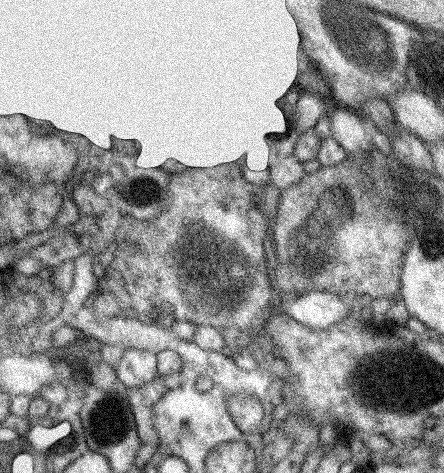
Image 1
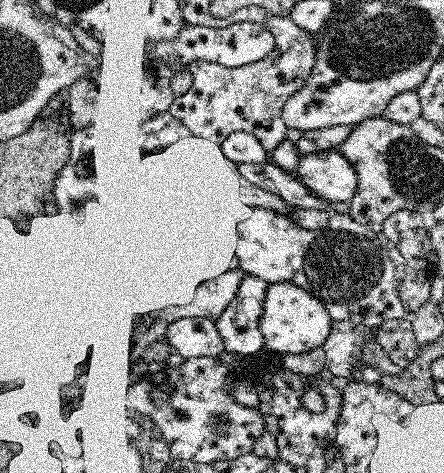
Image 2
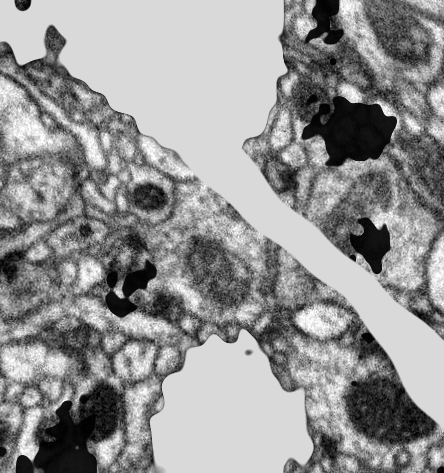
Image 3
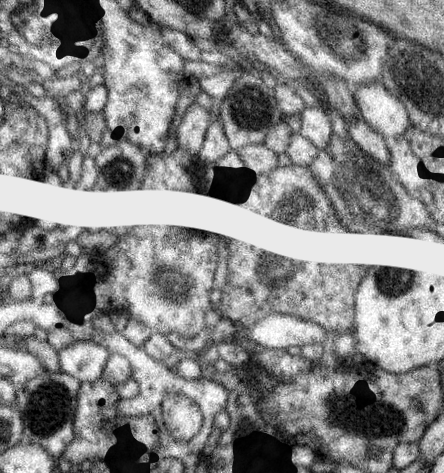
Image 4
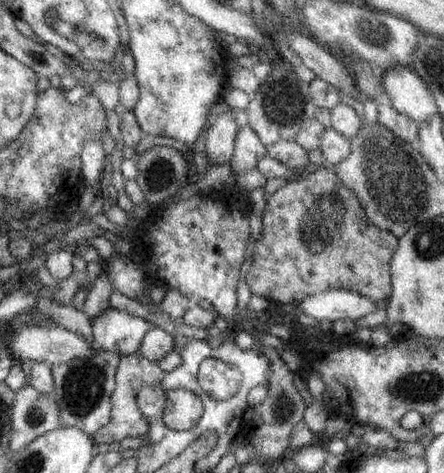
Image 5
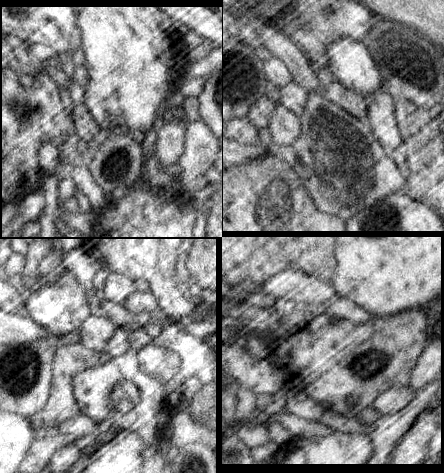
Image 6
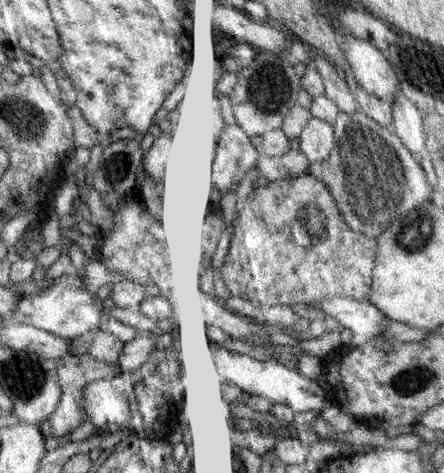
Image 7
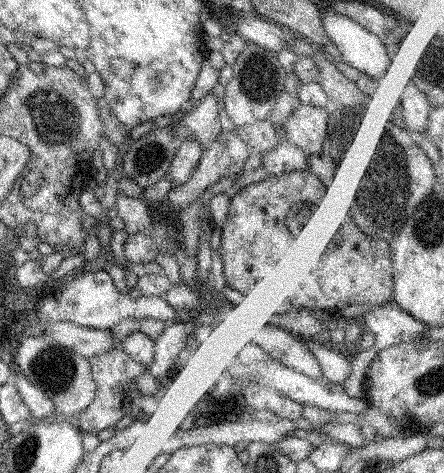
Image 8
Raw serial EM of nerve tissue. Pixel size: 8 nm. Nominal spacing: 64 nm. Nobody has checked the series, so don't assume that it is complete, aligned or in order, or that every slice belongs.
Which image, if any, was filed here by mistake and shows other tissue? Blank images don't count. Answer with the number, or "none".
2

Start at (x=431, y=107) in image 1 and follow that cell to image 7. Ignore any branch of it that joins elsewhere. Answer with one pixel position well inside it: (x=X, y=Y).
(x=370, y=68)

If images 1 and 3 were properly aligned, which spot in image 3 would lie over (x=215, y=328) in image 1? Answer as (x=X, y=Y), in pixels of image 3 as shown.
(x=219, y=327)

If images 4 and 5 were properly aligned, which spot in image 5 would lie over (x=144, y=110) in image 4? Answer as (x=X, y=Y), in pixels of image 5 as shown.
(x=177, y=108)

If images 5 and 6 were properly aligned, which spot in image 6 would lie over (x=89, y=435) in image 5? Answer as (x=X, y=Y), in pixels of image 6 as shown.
(x=27, y=419)

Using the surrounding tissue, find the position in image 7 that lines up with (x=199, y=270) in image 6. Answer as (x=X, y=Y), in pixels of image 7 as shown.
(x=236, y=277)

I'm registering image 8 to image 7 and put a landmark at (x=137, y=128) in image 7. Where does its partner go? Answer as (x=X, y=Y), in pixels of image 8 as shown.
(x=165, y=122)

